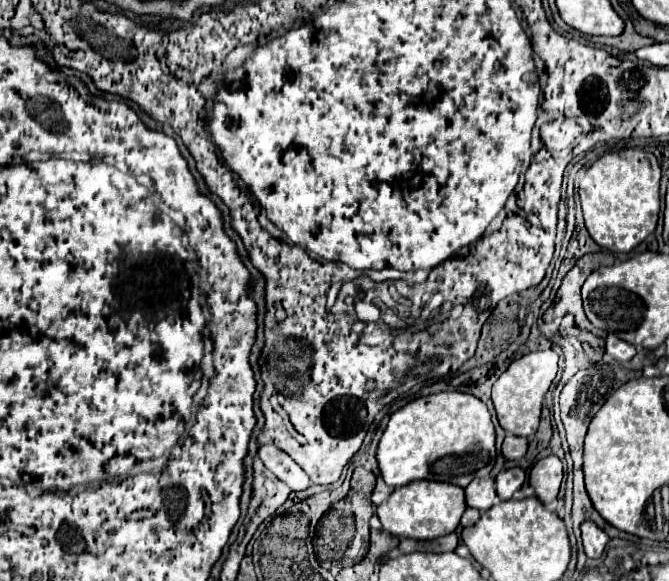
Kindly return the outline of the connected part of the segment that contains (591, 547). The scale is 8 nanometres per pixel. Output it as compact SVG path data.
M584 522L582 524L582 544L584 544L584 552L588 558L600 558L608 544L608 536L594 522Z

